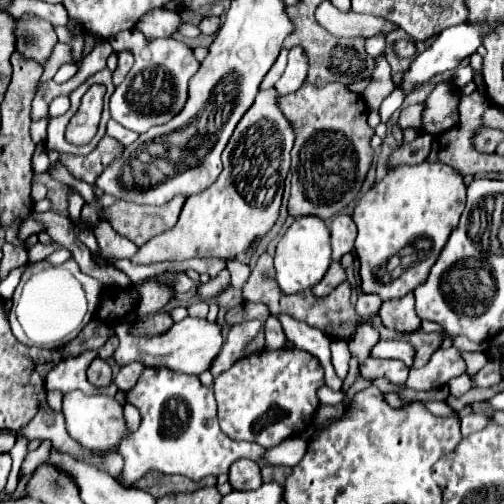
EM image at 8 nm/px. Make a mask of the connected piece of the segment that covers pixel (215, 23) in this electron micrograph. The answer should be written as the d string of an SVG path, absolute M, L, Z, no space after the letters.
M206 17L198 27L204 35L214 35L220 29L220 17Z

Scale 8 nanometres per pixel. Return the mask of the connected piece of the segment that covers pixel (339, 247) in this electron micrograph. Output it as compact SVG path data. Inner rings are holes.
M340 213L330 223L332 233L332 259L340 259L344 253L350 253L354 249L356 241L356 225L352 221L352 215Z

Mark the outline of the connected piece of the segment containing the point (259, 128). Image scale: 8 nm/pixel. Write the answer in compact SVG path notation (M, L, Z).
M258 91L256 101L252 107L244 113L240 123L236 125L224 153L222 153L222 163L224 169L220 177L204 189L204 193L198 193L196 197L188 197L178 223L168 231L160 233L152 241L140 247L140 251L132 257L134 263L156 263L156 261L188 261L194 257L218 257L218 259L234 259L236 255L244 253L246 247L252 243L256 237L264 237L268 229L274 225L282 201L282 191L284 191L284 181L290 171L290 149L294 143L294 131L288 119L280 113L276 107L276 91Z

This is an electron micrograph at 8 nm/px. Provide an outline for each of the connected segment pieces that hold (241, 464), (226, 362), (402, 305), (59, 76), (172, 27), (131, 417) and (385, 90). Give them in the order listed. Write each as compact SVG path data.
M240 459L232 463L228 477L234 489L258 489L262 485L260 465L250 459Z
M248 321L242 325L234 325L228 331L226 343L218 355L218 359L212 365L212 375L220 375L222 371L226 371L236 359L240 359L240 355L244 355L244 347L250 343L250 339L260 331L260 323L258 321Z
M406 293L396 301L384 301L380 315L386 327L402 333L410 333L420 327L420 317L414 311L414 293Z
M64 63L64 65L58 69L58 73L54 75L54 81L56 81L56 83L64 83L64 81L68 81L76 71L78 71L78 65L76 65L76 63Z
M163 7L145 13L136 24L136 29L144 33L148 39L170 37L183 23L182 18L174 11Z
M129 403L124 405L124 417L126 419L126 425L130 427L130 431L136 431L140 427L142 417L140 417L140 411L133 405Z
M384 54L376 57L376 67L372 80L364 90L362 97L369 110L378 109L382 101L395 89L391 80L391 67Z

